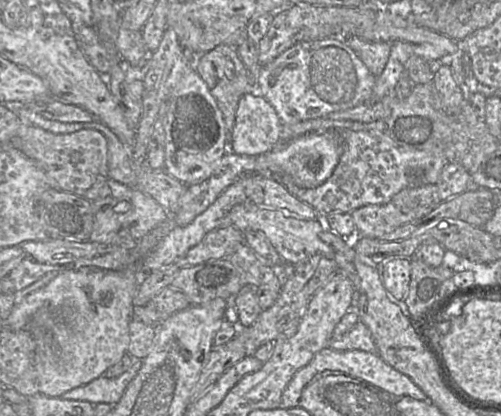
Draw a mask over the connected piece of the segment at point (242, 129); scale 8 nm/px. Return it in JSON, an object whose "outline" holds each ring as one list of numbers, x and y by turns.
{"outline":[[256,91,245,94,238,102,229,151,256,156,272,150,281,141,282,125,266,98]]}

